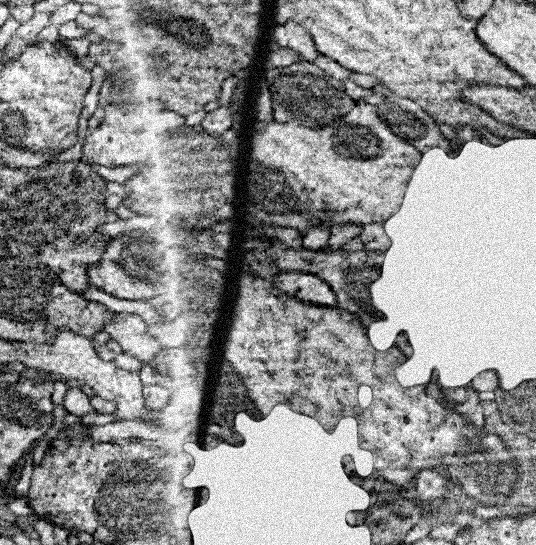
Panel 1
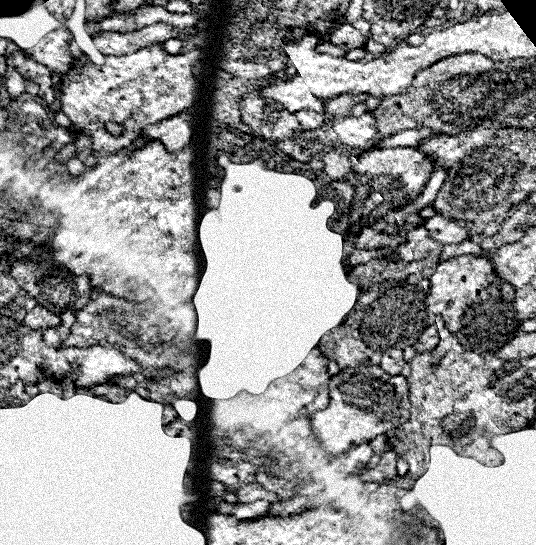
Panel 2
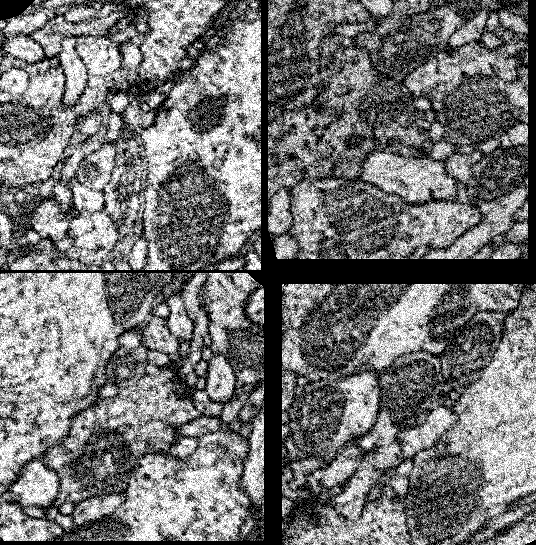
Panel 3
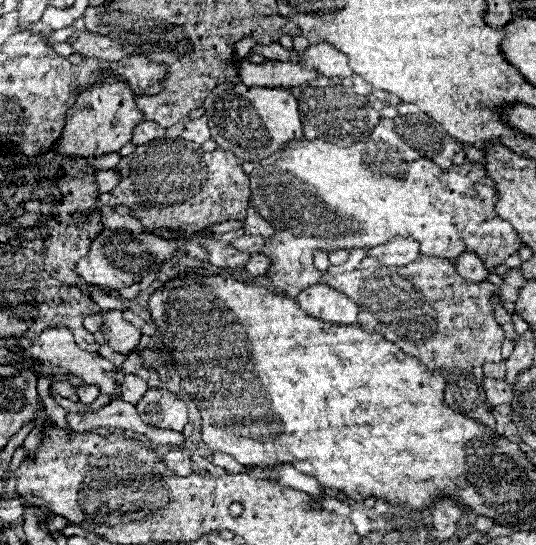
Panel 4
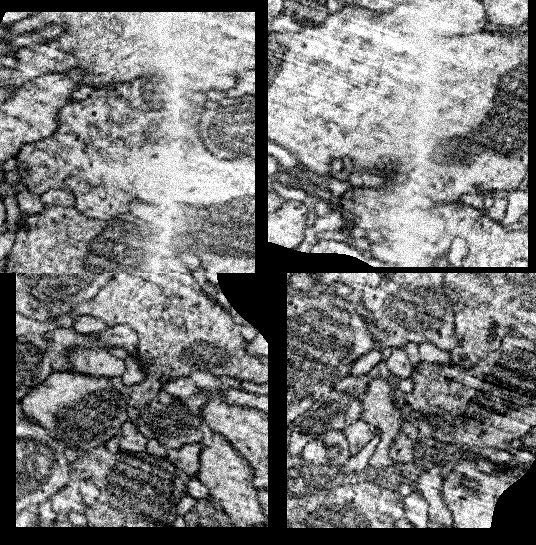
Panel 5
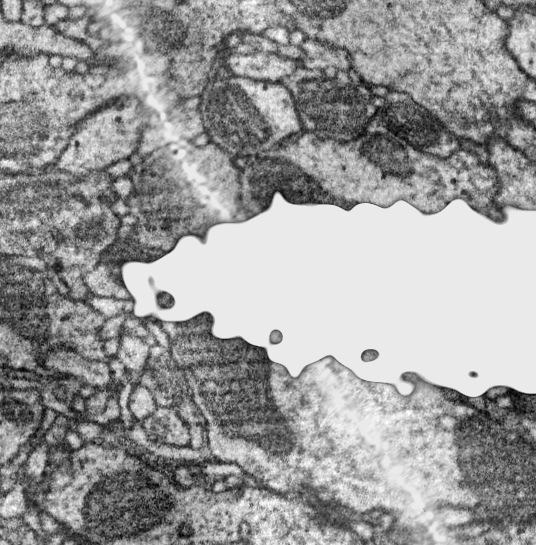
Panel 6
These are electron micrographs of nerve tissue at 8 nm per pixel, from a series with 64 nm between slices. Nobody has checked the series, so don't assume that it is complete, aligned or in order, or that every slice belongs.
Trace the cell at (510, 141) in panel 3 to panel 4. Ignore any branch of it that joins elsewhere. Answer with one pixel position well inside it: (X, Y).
(198, 131)

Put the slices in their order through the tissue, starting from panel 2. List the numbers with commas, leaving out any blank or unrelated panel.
2, 1, 4, 6, 5, 3

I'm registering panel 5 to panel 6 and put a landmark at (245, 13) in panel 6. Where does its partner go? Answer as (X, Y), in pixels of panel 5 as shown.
(125, 315)

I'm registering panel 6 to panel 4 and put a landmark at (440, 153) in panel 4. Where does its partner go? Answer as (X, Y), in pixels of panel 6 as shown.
(434, 143)

